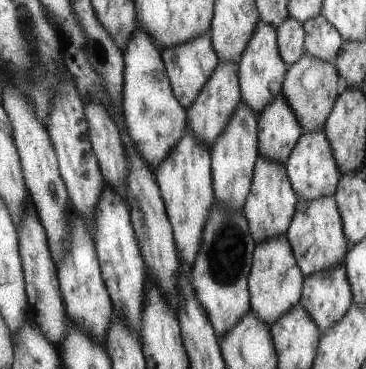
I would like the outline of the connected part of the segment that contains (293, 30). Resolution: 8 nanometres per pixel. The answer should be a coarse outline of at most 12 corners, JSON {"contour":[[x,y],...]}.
{"contour":[[302,22],[277,26],[279,56],[291,66],[305,52]]}

